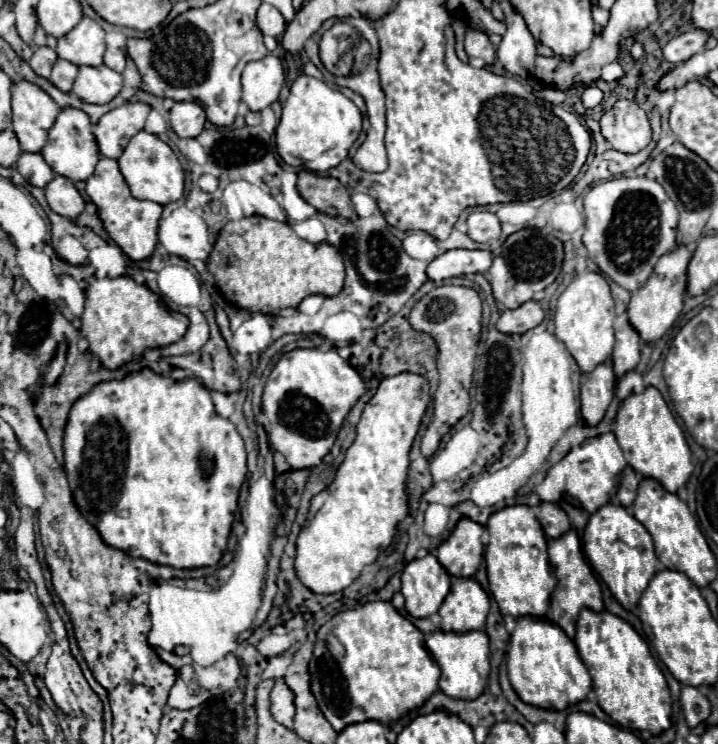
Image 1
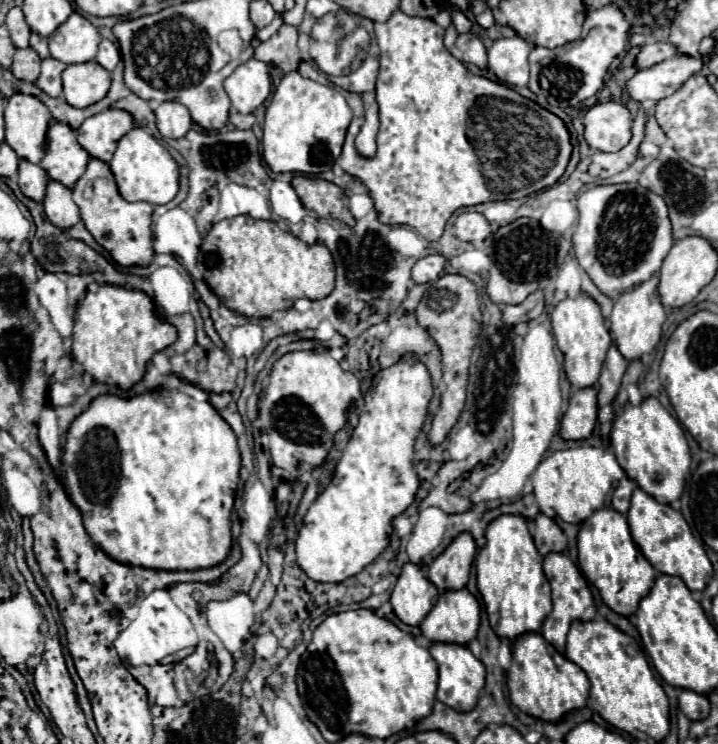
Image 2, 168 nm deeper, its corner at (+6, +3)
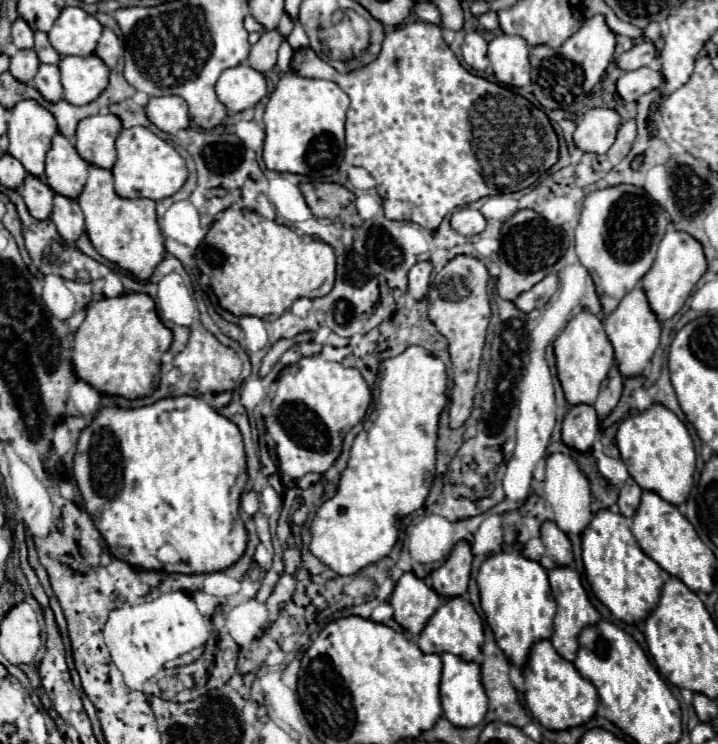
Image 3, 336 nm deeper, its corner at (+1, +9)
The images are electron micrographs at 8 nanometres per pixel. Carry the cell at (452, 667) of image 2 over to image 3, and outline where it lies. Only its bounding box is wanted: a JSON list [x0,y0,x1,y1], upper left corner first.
[441,653,487,727]

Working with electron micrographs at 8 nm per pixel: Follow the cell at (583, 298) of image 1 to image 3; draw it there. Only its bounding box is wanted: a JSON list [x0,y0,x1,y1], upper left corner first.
[553,309,615,405]

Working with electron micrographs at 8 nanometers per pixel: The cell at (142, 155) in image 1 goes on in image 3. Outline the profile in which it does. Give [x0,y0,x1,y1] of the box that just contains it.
[113,127,187,199]

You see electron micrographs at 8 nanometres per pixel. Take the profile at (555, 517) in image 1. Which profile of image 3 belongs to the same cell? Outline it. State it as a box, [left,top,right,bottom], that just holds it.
[541,521,573,569]

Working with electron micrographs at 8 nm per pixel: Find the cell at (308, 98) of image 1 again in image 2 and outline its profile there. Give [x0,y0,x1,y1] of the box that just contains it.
[264,71,352,175]

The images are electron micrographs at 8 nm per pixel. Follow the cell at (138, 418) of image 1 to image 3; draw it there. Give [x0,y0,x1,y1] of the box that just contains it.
[73,395,247,575]

